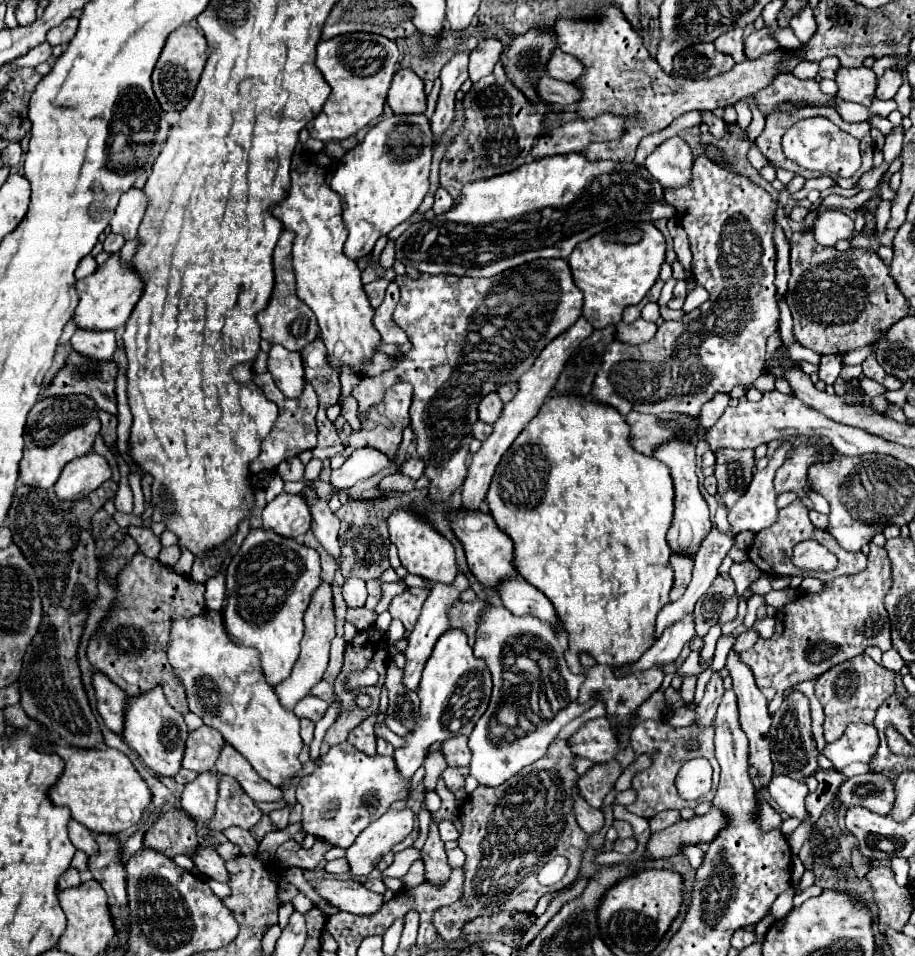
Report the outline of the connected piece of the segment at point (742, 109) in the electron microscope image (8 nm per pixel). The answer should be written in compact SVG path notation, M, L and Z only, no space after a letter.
M742 97L742 99L738 99L736 105L734 105L734 107L736 107L736 113L738 113L738 123L740 123L742 127L748 127L750 121L752 121L752 111L750 111L748 101L750 101L750 97Z

